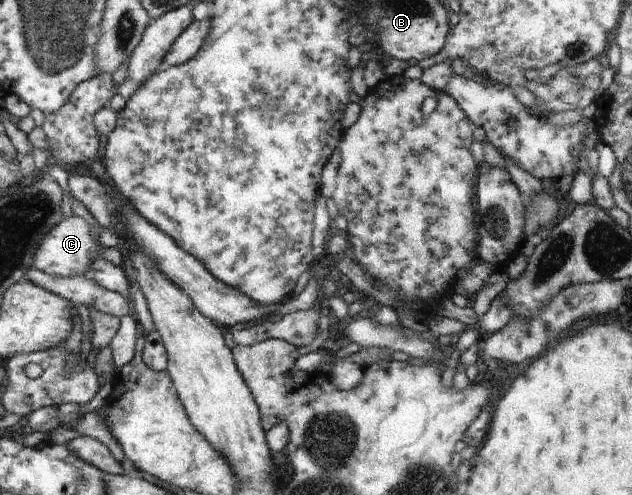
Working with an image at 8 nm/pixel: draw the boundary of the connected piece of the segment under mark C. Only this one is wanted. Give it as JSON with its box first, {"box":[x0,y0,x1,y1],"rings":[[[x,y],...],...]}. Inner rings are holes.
{"box":[32,216,124,278],"rings":[[[77,216],[68,217],[60,221],[56,227],[52,227],[48,233],[44,233],[44,239],[40,241],[40,245],[36,245],[32,268],[56,277],[68,278],[88,273],[96,257],[104,257],[113,266],[124,267],[124,259],[118,248],[100,246],[101,243],[92,237],[90,223]]]}

